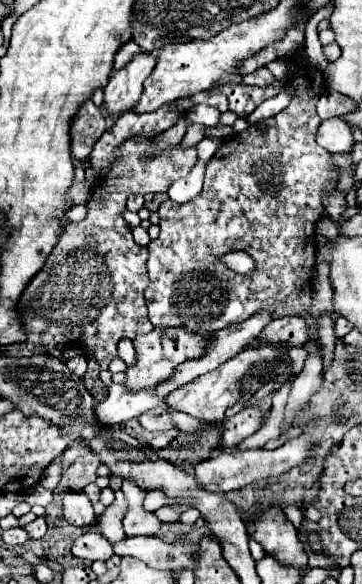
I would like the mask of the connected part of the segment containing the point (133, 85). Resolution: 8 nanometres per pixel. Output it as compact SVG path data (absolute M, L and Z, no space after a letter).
M141 52L123 70L113 72L107 86L103 88L105 110L111 116L133 110L133 106L139 102L143 82L153 72L153 66L155 66L155 58L149 56L147 52Z

